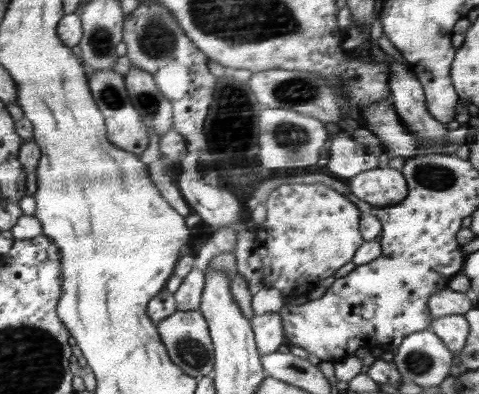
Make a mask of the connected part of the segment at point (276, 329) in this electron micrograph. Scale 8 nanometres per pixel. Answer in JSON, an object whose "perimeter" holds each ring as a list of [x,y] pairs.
{"perimeter":[[[280,313],[254,315],[251,318],[253,331],[256,333],[257,348],[261,356],[278,351],[286,342]]]}

